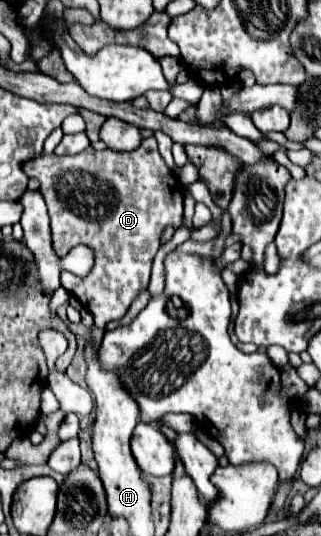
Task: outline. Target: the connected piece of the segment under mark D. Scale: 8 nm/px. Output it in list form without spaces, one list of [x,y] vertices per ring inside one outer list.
[[[154,136],[144,138],[142,146],[132,152],[116,152],[110,148],[96,152],[92,146],[88,146],[78,156],[42,154],[38,160],[26,162],[26,174],[40,182],[40,194],[48,206],[54,250],[58,256],[66,256],[78,244],[86,244],[94,250],[94,266],[88,276],[80,278],[72,272],[61,272],[60,280],[62,288],[76,296],[80,304],[92,312],[96,328],[104,330],[110,320],[120,320],[128,312],[130,304],[140,296],[140,292],[148,288],[152,260],[160,248],[162,232],[168,226],[182,226],[184,192],[180,182],[172,176],[170,168],[162,160]]]

